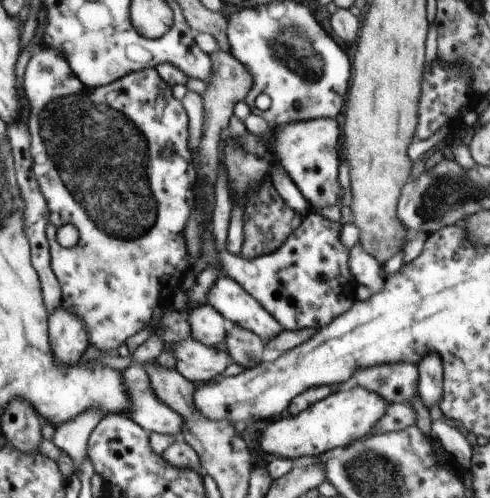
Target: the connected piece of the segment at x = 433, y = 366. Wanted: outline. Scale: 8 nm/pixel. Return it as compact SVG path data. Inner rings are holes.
M429 352L421 364L417 364L419 370L418 392L422 405L428 410L433 405L438 405L442 393L441 360L437 352Z

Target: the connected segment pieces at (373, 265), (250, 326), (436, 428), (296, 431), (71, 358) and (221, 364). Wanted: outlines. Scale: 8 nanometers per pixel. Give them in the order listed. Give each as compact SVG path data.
M354 243L348 250L347 264L359 285L366 286L372 294L382 290L384 280L380 275L380 264L359 243Z
M227 275L217 277L208 288L206 303L225 320L255 333L263 342L282 331L276 320Z
M440 419L431 420L429 427L431 428L429 435L439 441L447 455L453 456L454 460L461 460L461 467L467 471L470 467L472 447L462 433Z
M341 388L313 403L299 415L284 414L283 418L269 420L263 431L259 432L259 448L267 454L273 454L292 461L311 461L325 451L346 447L357 438L372 431L372 426L381 418L387 402L363 388Z
M61 306L47 318L47 334L53 360L61 365L77 365L84 350L90 348L84 322Z
M192 337L170 345L163 344L163 348L167 346L174 358L174 369L194 384L211 380L231 363L231 357L227 352L201 344Z

